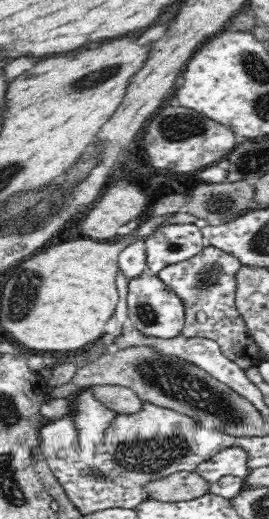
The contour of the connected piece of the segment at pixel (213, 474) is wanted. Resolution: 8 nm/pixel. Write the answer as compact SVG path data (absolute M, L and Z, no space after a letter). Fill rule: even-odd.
M223 447L223 451L217 451L211 459L199 463L195 467L196 473L199 473L210 485L227 475L245 479L245 476L249 476L247 456L247 452L243 451L242 447Z

